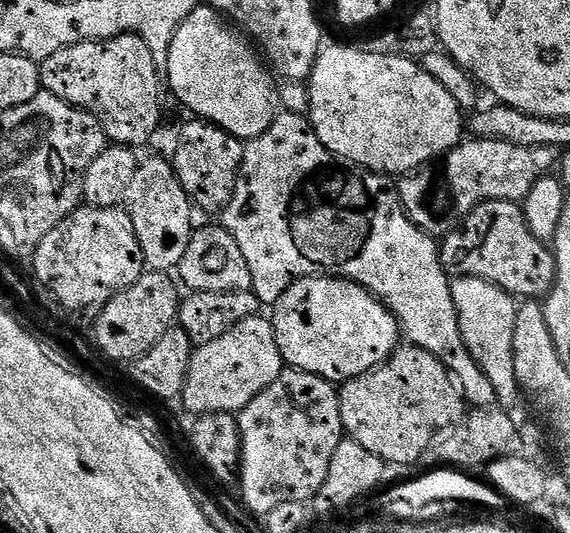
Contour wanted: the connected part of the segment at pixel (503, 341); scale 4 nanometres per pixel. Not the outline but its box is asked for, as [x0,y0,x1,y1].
[452,278,521,409]

